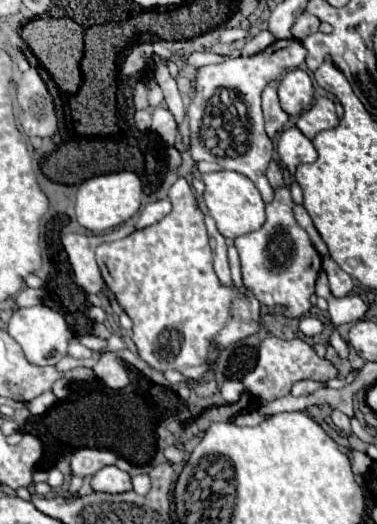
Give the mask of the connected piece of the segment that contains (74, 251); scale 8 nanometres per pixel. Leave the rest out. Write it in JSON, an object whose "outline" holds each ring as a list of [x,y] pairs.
{"outline":[[[126,224],[120,226],[108,234],[98,234],[98,236],[84,236],[84,234],[66,234],[62,236],[64,250],[68,254],[68,260],[72,264],[72,270],[76,274],[76,284],[84,288],[88,294],[100,294],[104,290],[104,280],[100,276],[100,268],[94,258],[96,246],[108,240],[120,240],[128,234],[132,234],[136,228]]]}

